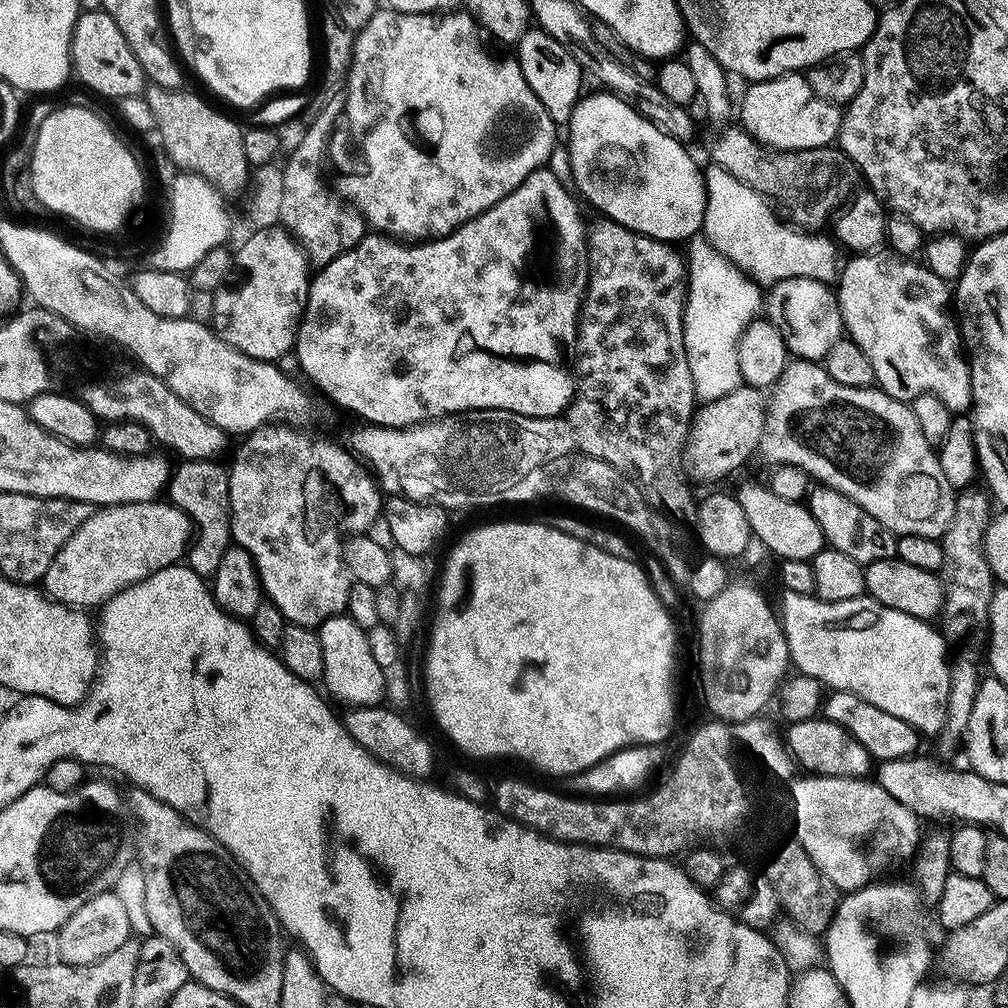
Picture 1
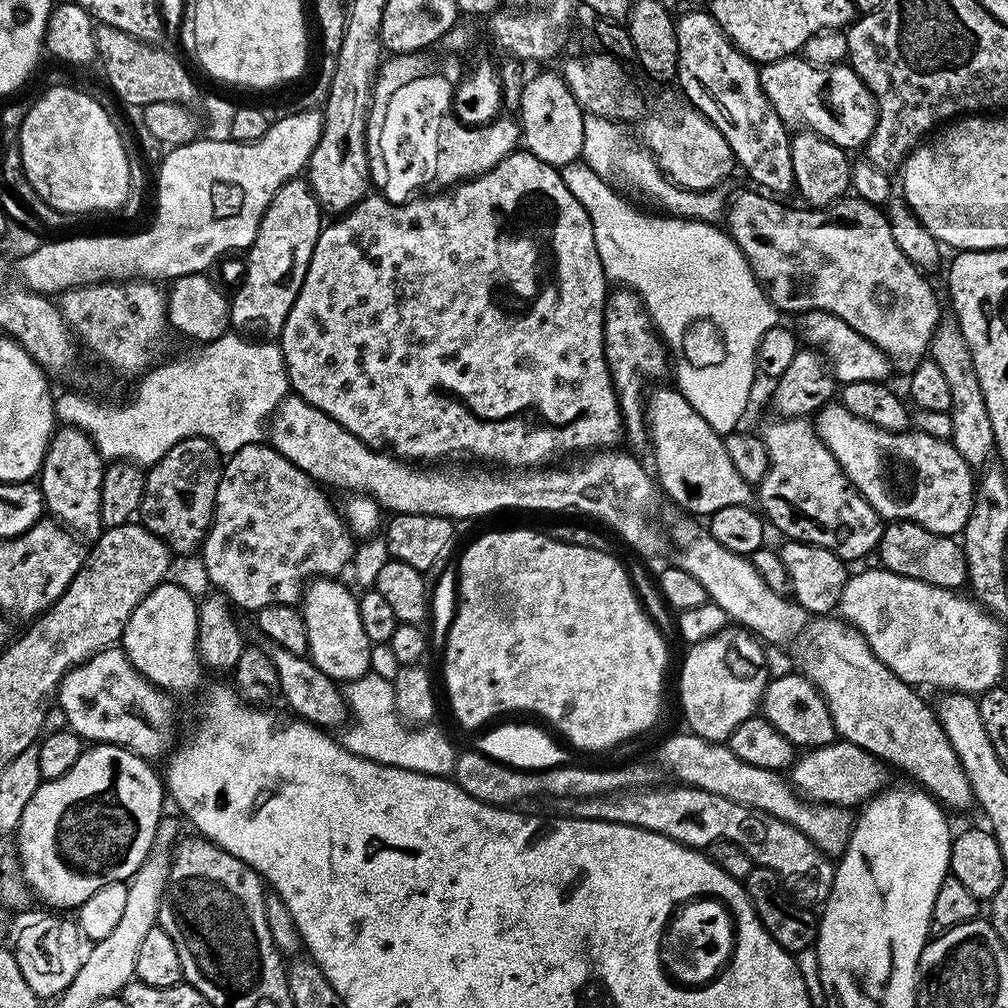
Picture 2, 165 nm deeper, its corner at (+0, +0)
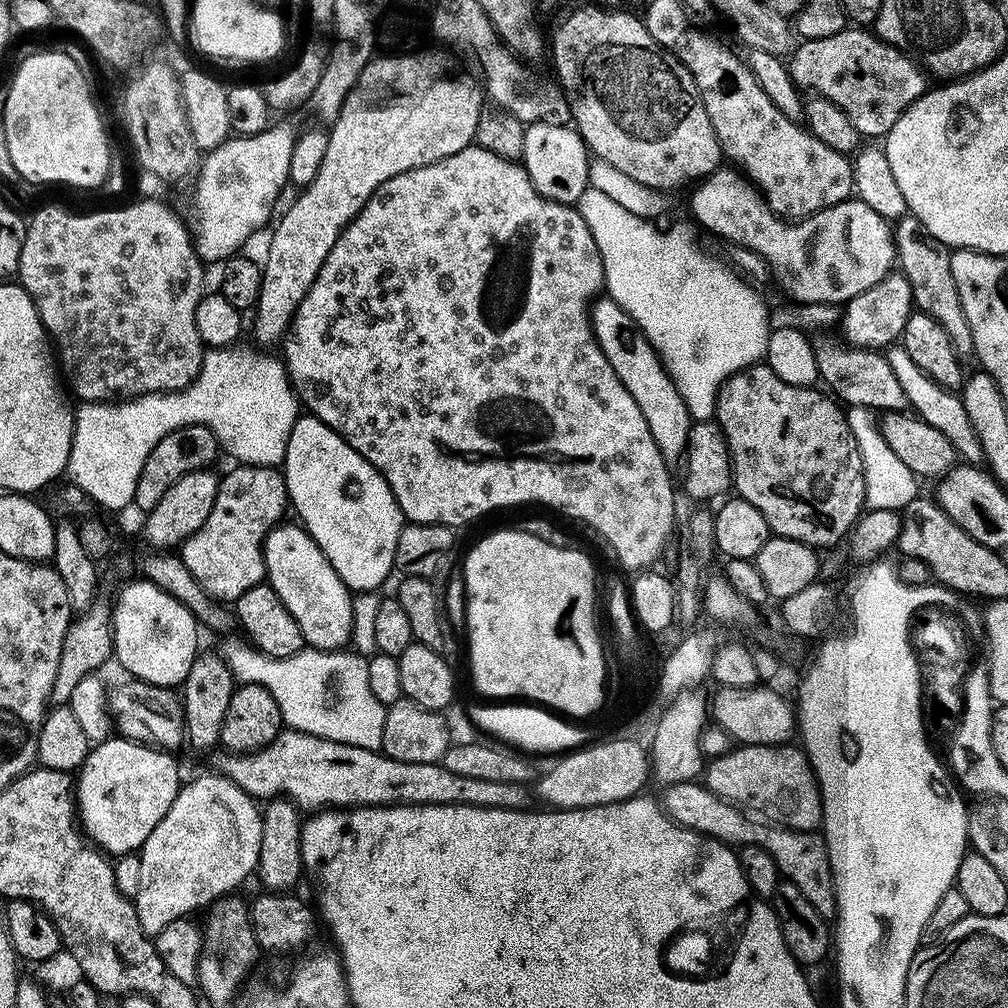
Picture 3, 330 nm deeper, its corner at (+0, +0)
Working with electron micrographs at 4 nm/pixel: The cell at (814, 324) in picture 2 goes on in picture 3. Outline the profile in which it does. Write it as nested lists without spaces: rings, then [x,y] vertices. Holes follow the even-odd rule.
[[[889,347],[886,355],[890,362],[890,370],[894,370],[894,378],[898,378],[902,390],[906,390],[906,398],[911,411],[930,426],[934,426],[934,430],[942,430],[942,434],[946,434],[946,438],[952,440],[957,453],[967,463],[973,466],[979,465],[984,459],[983,451],[980,448],[979,438],[967,418],[966,407],[963,406],[961,397],[955,392],[938,386],[930,378],[926,378],[926,374],[922,374],[922,370],[918,370],[918,366],[914,366],[914,362],[910,362],[910,354],[906,354],[904,347]]]

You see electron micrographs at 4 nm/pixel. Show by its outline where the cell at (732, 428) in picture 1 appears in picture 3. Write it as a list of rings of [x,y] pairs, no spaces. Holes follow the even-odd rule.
[[[893,270],[888,277],[843,305],[838,328],[844,331],[843,339],[854,348],[884,350],[895,345],[904,335],[904,327],[914,311],[910,282],[903,272]]]

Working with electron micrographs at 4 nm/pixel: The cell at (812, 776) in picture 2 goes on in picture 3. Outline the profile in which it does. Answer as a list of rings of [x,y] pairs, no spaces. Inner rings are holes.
[[[791,743],[733,747],[731,752],[707,765],[702,776],[703,783],[715,796],[721,796],[728,803],[765,821],[795,828],[798,832],[816,832],[824,818],[820,788],[808,764],[808,757],[799,747],[792,747]]]

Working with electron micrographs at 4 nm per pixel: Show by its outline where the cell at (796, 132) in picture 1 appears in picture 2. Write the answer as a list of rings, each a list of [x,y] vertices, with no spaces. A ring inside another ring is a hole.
[[[803,55],[783,56],[760,68],[760,81],[770,106],[785,125],[822,134],[822,138],[845,150],[867,145],[876,125],[876,99],[847,63],[819,68],[806,62]]]

